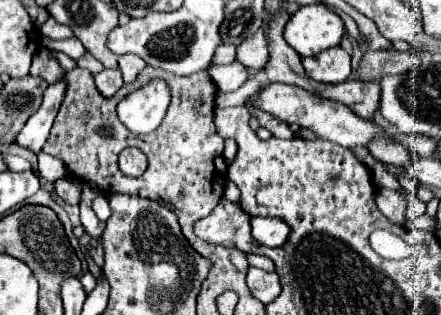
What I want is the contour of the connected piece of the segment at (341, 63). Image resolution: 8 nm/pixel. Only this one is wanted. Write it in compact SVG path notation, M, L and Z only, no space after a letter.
M332 47L320 51L318 55L306 57L302 61L308 77L320 83L342 83L350 77L350 55L342 47Z

